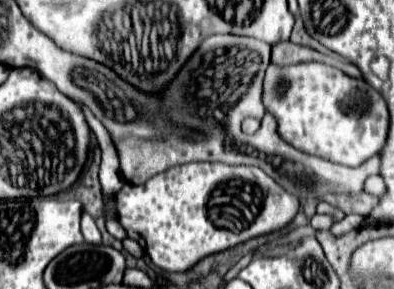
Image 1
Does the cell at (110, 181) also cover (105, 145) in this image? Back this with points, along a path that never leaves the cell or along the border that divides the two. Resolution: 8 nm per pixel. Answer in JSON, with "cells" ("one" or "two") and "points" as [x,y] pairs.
{"cells":"one","points":[[105,164]]}

